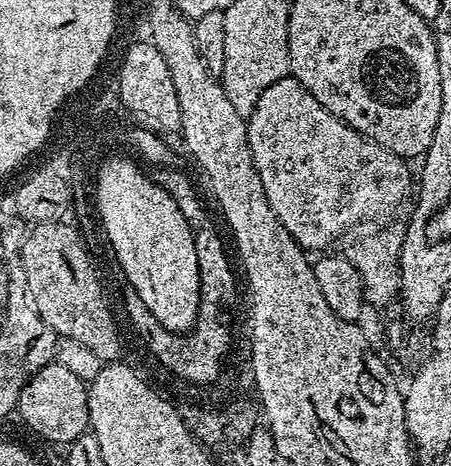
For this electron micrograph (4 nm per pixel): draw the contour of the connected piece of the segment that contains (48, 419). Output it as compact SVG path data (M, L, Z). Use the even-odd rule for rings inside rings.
M54 360L29 378L17 401L16 413L21 414L22 420L39 437L49 442L68 444L90 429L89 391L86 383L75 376L75 372L70 372Z

